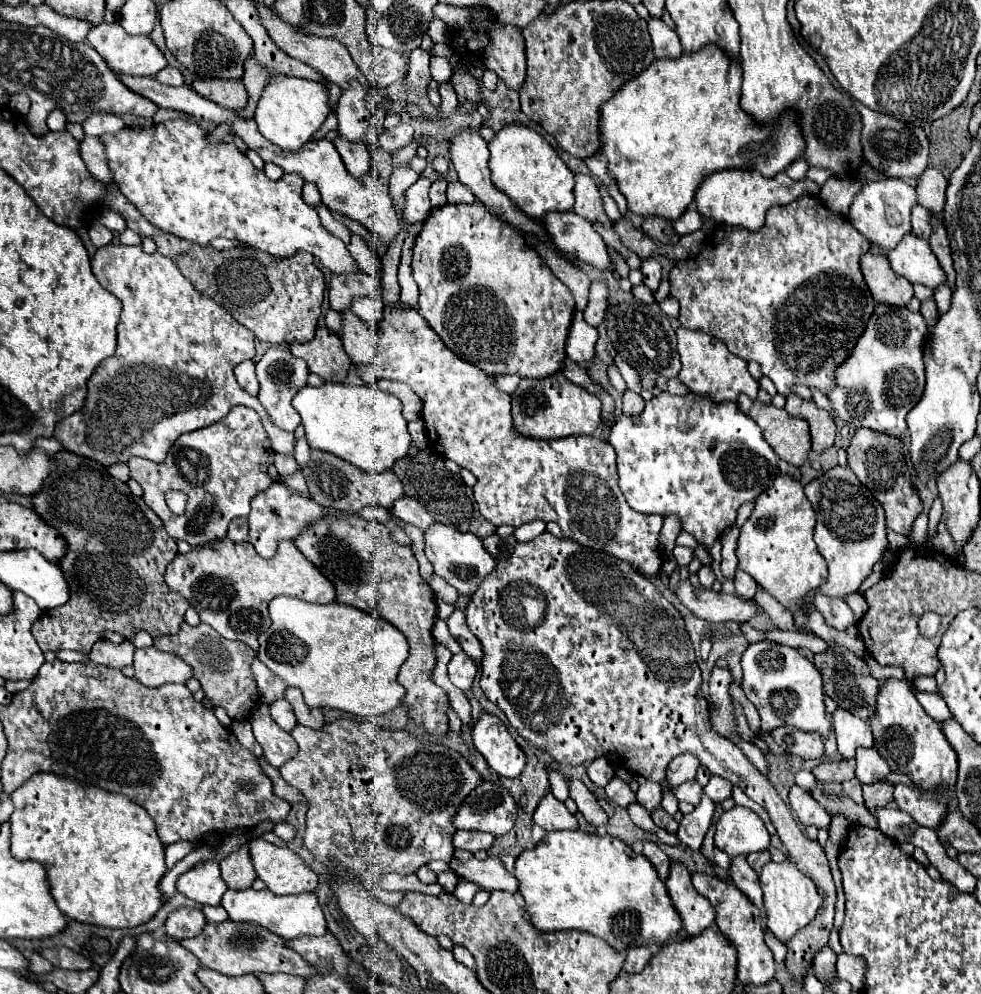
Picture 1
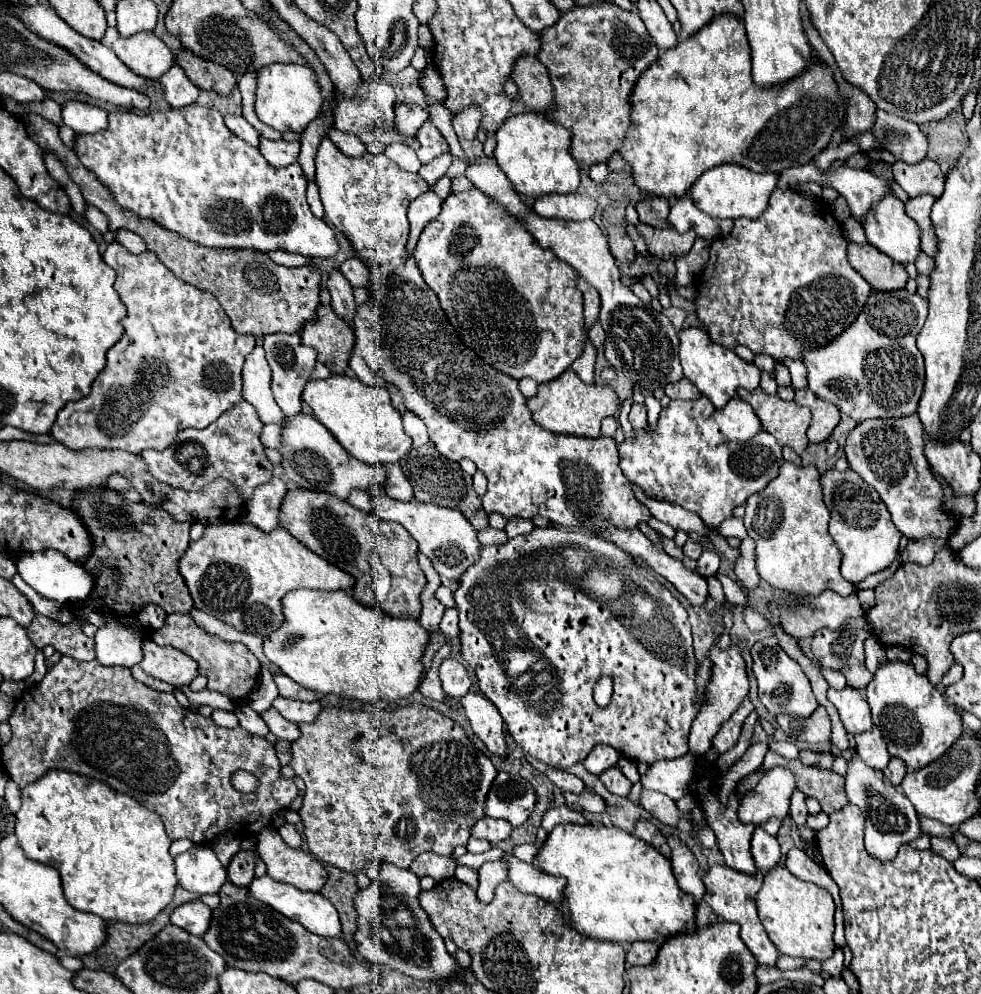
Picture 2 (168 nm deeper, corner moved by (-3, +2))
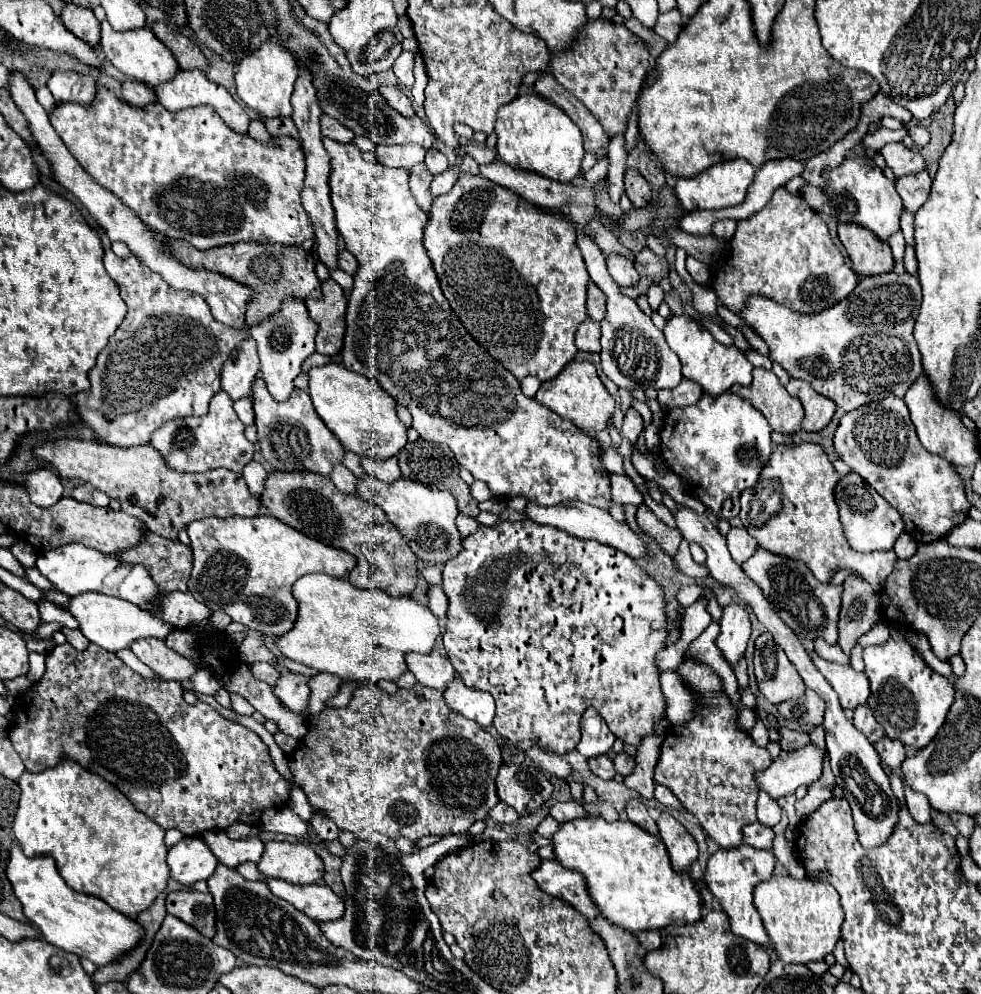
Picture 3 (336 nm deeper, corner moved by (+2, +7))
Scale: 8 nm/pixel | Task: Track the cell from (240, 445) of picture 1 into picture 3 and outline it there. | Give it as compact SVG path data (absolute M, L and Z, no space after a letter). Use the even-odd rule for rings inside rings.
M222 389L218 391L218 395L214 395L214 399L210 399L206 415L164 423L162 427L158 427L158 431L154 431L150 443L176 471L206 471L216 467L242 471L254 455L254 445L244 437L244 423L238 419L230 395L226 395Z

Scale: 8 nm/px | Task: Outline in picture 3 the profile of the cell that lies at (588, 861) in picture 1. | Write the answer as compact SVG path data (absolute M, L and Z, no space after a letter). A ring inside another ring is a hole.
M602 817L574 819L560 825L552 843L558 861L586 877L590 897L602 915L632 933L662 929L672 923L696 923L702 917L700 893L692 877L674 871L660 837L648 835L628 819L614 823Z

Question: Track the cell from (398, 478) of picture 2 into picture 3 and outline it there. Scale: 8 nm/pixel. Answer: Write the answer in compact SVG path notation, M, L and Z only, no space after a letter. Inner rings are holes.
M364 457L362 459L362 467L366 469L366 473L378 477L384 483L392 483L392 481L396 481L402 475L400 469L398 469L396 457L386 459L386 461L382 461L378 457Z

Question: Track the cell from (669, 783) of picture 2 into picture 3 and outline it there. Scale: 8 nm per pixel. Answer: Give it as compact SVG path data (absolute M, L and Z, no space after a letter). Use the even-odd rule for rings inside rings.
M624 751L616 753L612 761L614 761L614 767L616 767L616 771L620 775L628 775L632 771L632 767L634 767L634 759L628 753L624 753Z

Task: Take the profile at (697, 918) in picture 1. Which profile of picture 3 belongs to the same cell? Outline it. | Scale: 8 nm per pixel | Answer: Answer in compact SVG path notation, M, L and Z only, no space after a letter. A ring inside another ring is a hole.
M662 813L656 823L660 829L660 837L670 853L672 867L676 871L688 871L690 863L698 859L698 845L694 837L670 813Z

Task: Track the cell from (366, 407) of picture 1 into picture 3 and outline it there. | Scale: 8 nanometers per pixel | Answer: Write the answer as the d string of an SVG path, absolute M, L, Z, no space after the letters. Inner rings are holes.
M328 363L310 369L310 397L316 413L338 441L352 453L388 459L406 445L406 427L396 415L396 401L372 379L348 371L344 365Z

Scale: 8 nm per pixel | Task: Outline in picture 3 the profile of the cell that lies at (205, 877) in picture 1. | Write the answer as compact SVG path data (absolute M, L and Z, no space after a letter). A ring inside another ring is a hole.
M184 837L180 843L176 843L174 847L168 849L170 875L182 885L194 885L200 879L208 879L214 873L216 865L218 865L218 859L214 857L214 853L208 849L204 839L200 839L200 837Z

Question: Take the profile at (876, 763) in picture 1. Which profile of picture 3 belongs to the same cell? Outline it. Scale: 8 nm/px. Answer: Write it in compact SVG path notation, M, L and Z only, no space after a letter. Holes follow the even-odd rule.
M868 705L856 707L856 709L854 709L854 719L852 719L852 721L854 721L854 727L860 729L860 731L870 739L870 743L876 743L876 741L884 735L882 725L874 719L872 709L870 709Z

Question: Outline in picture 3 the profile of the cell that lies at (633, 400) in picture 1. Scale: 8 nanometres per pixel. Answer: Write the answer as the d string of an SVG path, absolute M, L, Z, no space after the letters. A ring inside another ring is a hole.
M630 407L628 413L626 413L626 417L624 417L622 431L620 431L622 437L626 437L630 443L636 443L636 439L638 439L638 435L640 435L642 429L644 429L644 423L642 423L640 413L634 407Z

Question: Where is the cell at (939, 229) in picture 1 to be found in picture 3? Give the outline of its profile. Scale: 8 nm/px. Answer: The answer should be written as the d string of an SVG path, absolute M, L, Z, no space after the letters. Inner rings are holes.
M920 171L918 175L904 175L902 179L898 179L896 189L904 201L904 209L916 213L930 197L930 185L932 179L928 171Z

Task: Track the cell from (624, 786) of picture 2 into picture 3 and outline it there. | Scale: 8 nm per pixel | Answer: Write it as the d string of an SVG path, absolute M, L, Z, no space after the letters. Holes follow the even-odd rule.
M598 755L594 759L588 759L588 763L590 763L590 769L594 775L598 775L602 779L614 779L616 769L614 769L614 763L608 755Z

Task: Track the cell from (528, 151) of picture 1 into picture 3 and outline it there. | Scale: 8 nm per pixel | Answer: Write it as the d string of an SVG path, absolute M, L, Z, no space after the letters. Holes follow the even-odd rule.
M522 93L502 105L494 131L498 135L498 157L512 167L534 171L560 183L570 183L580 173L584 157L582 133L560 107L550 103L550 99L542 99L538 93Z

